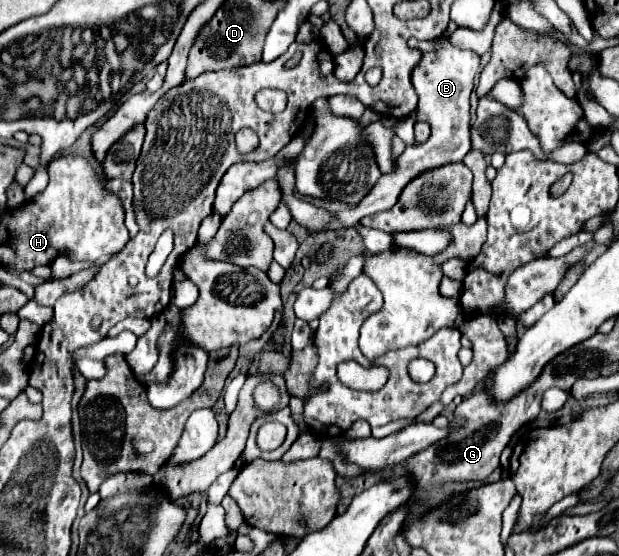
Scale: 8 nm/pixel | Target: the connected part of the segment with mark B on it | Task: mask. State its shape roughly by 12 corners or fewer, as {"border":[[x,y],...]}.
{"border":[[452,44],[412,70],[416,120],[432,134],[408,146],[362,202],[334,212],[344,230],[396,204],[412,176],[462,162],[480,58]]}

